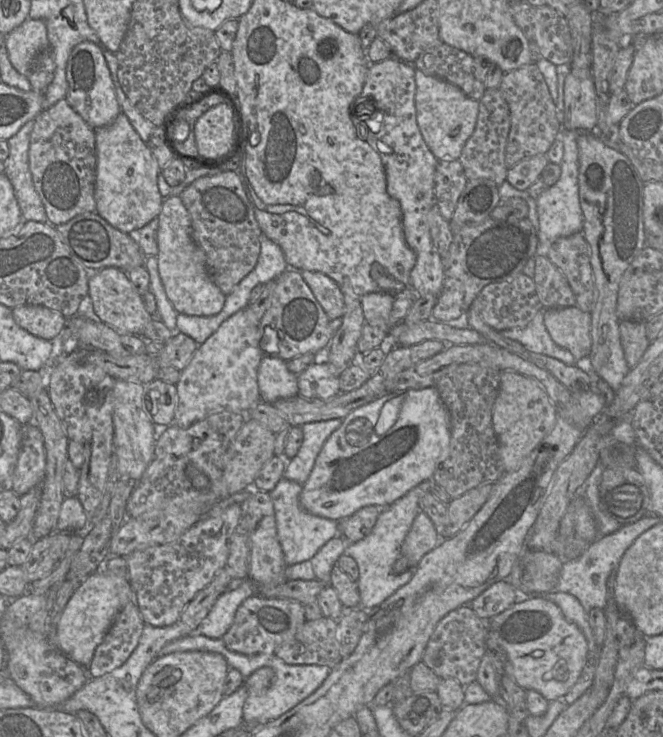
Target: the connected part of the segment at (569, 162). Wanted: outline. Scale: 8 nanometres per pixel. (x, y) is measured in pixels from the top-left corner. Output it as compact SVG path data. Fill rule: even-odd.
M563 131L561 140L564 145L564 152L560 163L560 178L554 185L545 189L536 199L539 220L537 255L546 257L550 245L557 238L582 232L583 213L580 207L578 192L579 150L577 145L577 137L582 133L585 133L585 131Z

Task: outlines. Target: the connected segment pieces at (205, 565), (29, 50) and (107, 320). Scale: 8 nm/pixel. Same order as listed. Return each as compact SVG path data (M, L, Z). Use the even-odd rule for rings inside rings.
M232 504L216 516L202 518L170 543L126 556L128 580L145 624L164 627L180 620L187 604L227 565L230 538L243 514L244 505Z
M28 18L5 35L4 40L9 61L26 77L29 76L36 57L50 46L47 27L39 19Z
M114 267L101 269L91 274L88 286L89 309L94 318L120 334L142 337L145 327L155 316L146 310L142 296L137 292L125 271Z

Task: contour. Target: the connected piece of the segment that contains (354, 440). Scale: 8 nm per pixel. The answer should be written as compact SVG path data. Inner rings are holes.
M428 387L418 390L409 389L405 391L384 394L372 402L360 406L350 412L342 420L340 427L329 436L315 460L314 467L308 480L302 486L302 492L299 497L300 504L306 511L311 514L337 522L349 517L360 508L369 505L374 505L379 508L386 507L405 495L409 490L419 485L420 483L424 481L432 481L432 476L437 466L443 460L445 454L448 451L450 439L451 433L449 415L435 387Z

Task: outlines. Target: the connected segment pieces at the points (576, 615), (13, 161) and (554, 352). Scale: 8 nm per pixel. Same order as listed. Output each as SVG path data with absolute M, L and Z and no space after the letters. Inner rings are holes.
M556 591L556 592L546 592L546 593L527 593L519 595L537 595L531 597L540 597L555 603L562 611L564 617L574 623L584 634L588 652L599 653L600 647L598 647L592 629L588 623L587 613L585 612L583 606L579 600L572 594Z
M34 120L25 123L8 140L9 156L4 173L10 180L24 221L48 222L45 207L38 195L29 168L30 136Z
M542 307L524 327L499 332L502 336L521 343L529 351L553 357L566 365L575 364L576 359L571 352L558 346L549 335L544 325L544 310Z

